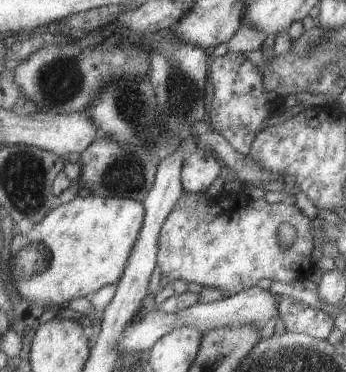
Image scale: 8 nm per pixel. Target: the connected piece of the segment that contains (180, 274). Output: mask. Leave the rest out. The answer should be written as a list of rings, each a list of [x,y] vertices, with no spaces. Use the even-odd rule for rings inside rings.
[[[184,191],[183,195],[179,198],[179,201],[176,203],[173,211],[170,215],[167,216],[167,219],[162,225],[161,231],[159,232],[159,241],[158,241],[158,252],[157,252],[157,266],[158,269],[162,272],[163,275],[169,278],[169,280],[185,280],[188,284],[196,283],[201,284],[204,287],[213,287],[220,289],[222,291],[227,291],[228,296],[232,294],[239,293],[244,289],[257,286],[258,281],[268,278],[270,281],[282,282],[284,284],[291,283],[292,281],[305,281],[312,277],[312,274],[315,271],[315,260],[312,257],[312,251],[314,251],[315,237],[311,229],[311,220],[304,215],[300,209],[298,209],[293,203],[274,203],[270,204],[264,201],[264,199],[258,199],[254,201],[252,197],[246,195],[246,193],[240,192],[237,195],[234,193],[222,193],[217,195],[214,198],[210,198],[205,193],[193,193]],[[283,225],[290,225],[296,233],[295,241],[292,243],[292,246],[284,248],[279,243],[279,228]]]

